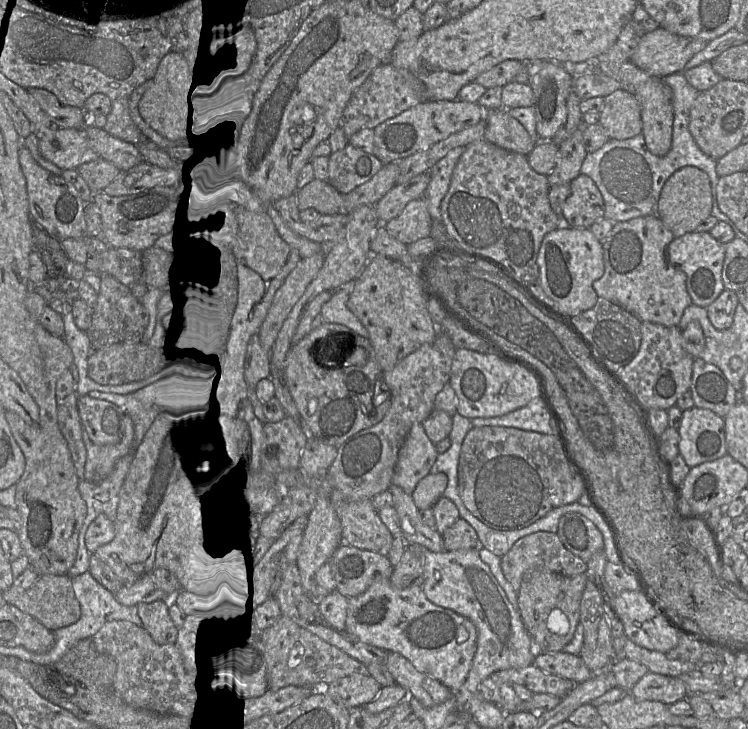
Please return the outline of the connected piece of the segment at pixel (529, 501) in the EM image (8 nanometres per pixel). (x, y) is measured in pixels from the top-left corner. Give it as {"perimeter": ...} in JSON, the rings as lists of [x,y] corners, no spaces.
{"perimeter":[[[473,427],[466,435],[458,463],[458,494],[466,509],[484,525],[494,530],[523,529],[552,509],[578,502],[584,486],[568,465],[557,434],[520,430],[512,427]]]}

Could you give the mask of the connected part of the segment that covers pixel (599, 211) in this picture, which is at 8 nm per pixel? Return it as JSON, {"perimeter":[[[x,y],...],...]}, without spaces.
{"perimeter":[[[580,174],[570,184],[570,193],[566,198],[561,216],[572,228],[587,228],[604,218],[603,197],[594,181]]]}

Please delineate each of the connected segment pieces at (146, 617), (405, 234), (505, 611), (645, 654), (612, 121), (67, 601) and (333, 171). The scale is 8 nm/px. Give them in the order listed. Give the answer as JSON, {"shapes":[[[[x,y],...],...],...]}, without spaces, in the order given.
{"shapes":[[[[167,599],[137,605],[143,628],[160,645],[175,644],[178,639],[180,628],[175,625],[170,616],[170,604]]],[[[423,197],[410,201],[402,212],[386,224],[381,224],[398,241],[409,245],[430,236],[432,218]]],[[[477,549],[432,552],[423,551],[424,581],[422,590],[433,604],[468,618],[477,630],[477,648],[471,668],[462,687],[453,696],[458,709],[465,709],[478,685],[494,672],[524,668],[533,664],[536,647],[521,619],[519,611],[509,602],[505,592],[484,563]]],[[[629,639],[625,642],[622,656],[643,664],[650,672],[665,676],[677,677],[698,669],[693,662],[670,659],[665,653],[643,648]]],[[[624,90],[604,97],[598,123],[609,140],[625,140],[642,132],[641,107],[637,99]]],[[[68,574],[41,575],[30,588],[24,590],[11,586],[2,592],[2,597],[6,603],[30,614],[51,631],[69,626],[81,617],[80,603],[75,595],[71,577]]],[[[348,144],[329,156],[327,182],[345,195],[369,181],[383,165],[375,155]]]]}

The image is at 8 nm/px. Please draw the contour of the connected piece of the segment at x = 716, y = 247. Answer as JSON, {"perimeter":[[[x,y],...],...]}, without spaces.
{"perimeter":[[[690,232],[674,238],[666,248],[670,264],[686,274],[686,288],[692,304],[706,309],[725,289],[722,282],[722,267],[725,258],[725,244],[717,241],[709,232]]]}

